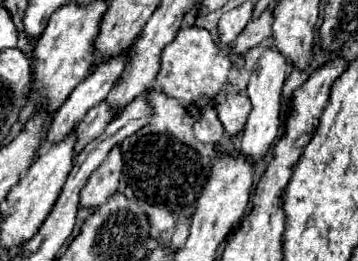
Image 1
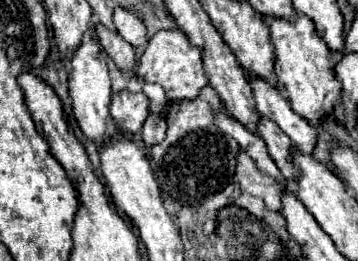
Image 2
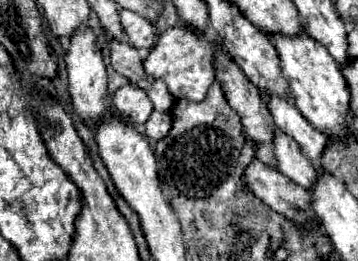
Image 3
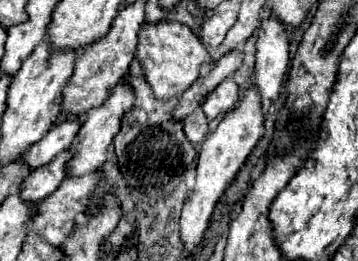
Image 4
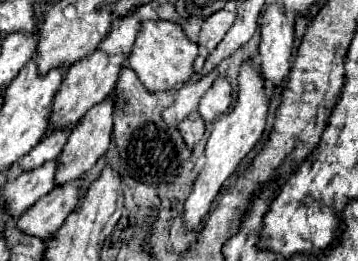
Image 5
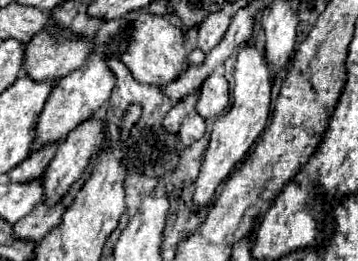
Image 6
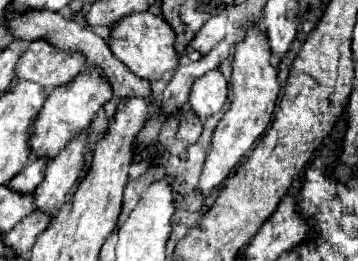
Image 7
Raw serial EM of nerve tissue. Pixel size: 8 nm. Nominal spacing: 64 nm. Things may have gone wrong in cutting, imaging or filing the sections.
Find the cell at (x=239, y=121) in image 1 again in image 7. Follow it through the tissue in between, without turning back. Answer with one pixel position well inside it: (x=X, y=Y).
(x=209, y=95)

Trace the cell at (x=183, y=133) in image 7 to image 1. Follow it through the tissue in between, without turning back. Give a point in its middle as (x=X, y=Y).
(x=209, y=129)

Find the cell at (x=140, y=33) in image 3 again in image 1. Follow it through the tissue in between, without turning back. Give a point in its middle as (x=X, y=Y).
(x=234, y=24)

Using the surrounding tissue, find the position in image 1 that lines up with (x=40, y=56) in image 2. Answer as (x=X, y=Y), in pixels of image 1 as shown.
(x=319, y=54)

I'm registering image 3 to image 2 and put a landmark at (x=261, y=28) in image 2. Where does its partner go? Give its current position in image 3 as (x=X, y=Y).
(x=257, y=28)

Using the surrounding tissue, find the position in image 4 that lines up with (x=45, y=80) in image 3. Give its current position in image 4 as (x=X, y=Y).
(x=308, y=76)

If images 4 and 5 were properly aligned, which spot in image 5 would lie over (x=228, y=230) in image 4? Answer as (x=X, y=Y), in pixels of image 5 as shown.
(x=226, y=233)

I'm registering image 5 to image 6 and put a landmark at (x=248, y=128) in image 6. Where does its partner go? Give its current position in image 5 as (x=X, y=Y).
(x=247, y=128)

